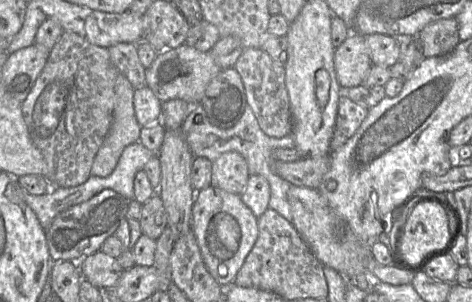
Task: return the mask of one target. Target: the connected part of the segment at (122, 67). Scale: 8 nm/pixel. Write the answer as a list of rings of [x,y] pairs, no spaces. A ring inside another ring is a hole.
[[[119,43],[107,49],[112,63],[134,88],[145,86],[146,69],[138,57],[137,44]]]

